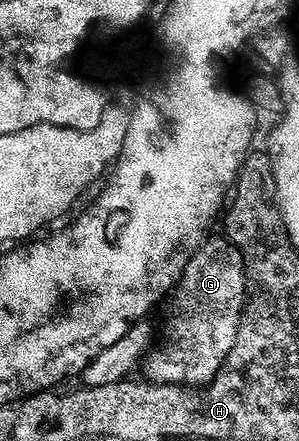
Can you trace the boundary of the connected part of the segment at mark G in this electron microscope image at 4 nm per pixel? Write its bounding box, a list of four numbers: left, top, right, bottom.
[143,236,246,387]

